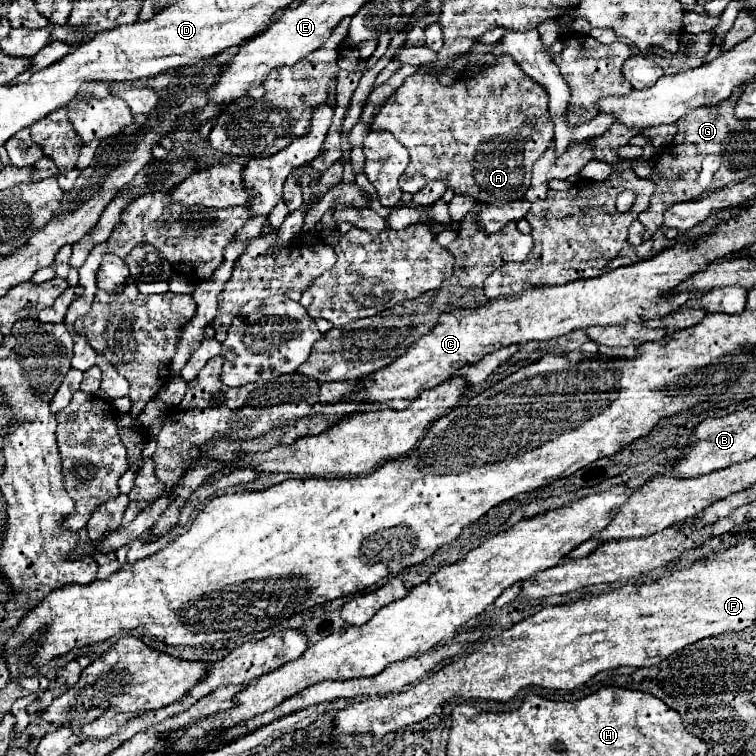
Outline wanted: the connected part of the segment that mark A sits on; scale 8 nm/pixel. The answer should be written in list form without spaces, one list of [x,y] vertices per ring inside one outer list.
[[[500,55],[494,65],[478,75],[468,75],[466,81],[456,79],[450,87],[440,85],[434,75],[410,75],[382,105],[374,117],[372,129],[390,131],[408,149],[410,163],[406,173],[400,177],[400,189],[404,193],[418,193],[424,183],[444,179],[450,187],[454,187],[454,191],[464,187],[466,193],[478,201],[498,207],[524,197],[532,177],[532,165],[544,155],[554,137],[546,89],[536,85],[536,81],[532,81],[508,55]]]

